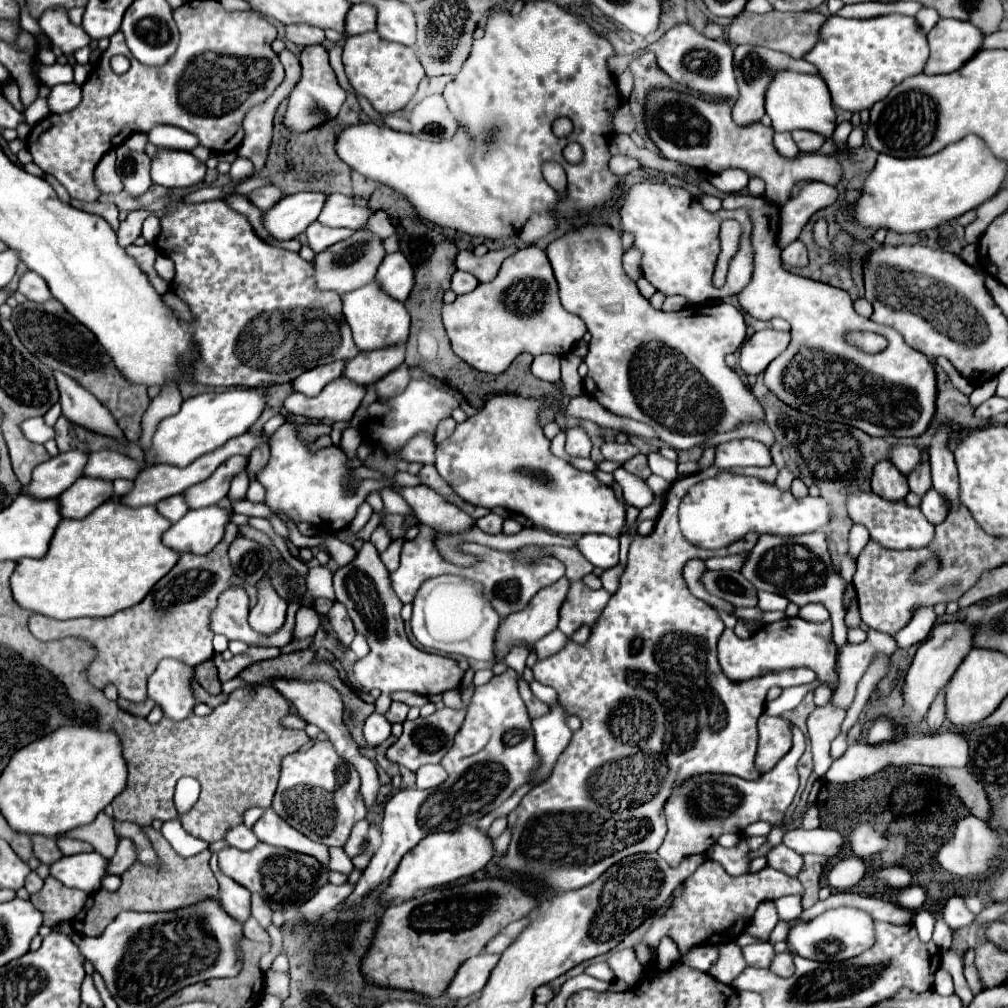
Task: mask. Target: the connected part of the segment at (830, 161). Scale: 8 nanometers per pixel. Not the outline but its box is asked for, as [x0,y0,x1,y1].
[645,90,841,208]

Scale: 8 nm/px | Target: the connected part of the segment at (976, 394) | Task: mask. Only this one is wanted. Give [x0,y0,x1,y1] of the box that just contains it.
[969,378,997,408]

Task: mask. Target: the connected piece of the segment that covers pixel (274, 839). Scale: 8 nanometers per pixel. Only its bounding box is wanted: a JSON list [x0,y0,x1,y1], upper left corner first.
[251,808,329,864]

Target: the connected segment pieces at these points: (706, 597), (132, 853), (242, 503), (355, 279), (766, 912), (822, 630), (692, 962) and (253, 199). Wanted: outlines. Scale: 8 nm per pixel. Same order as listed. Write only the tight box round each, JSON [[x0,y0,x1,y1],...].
[[683,560,734,613],[109,838,137,876],[231,500,269,518],[313,232,385,294],[745,901,779,942],[719,618,838,694],[685,944,717,972],[247,186,283,212]]

